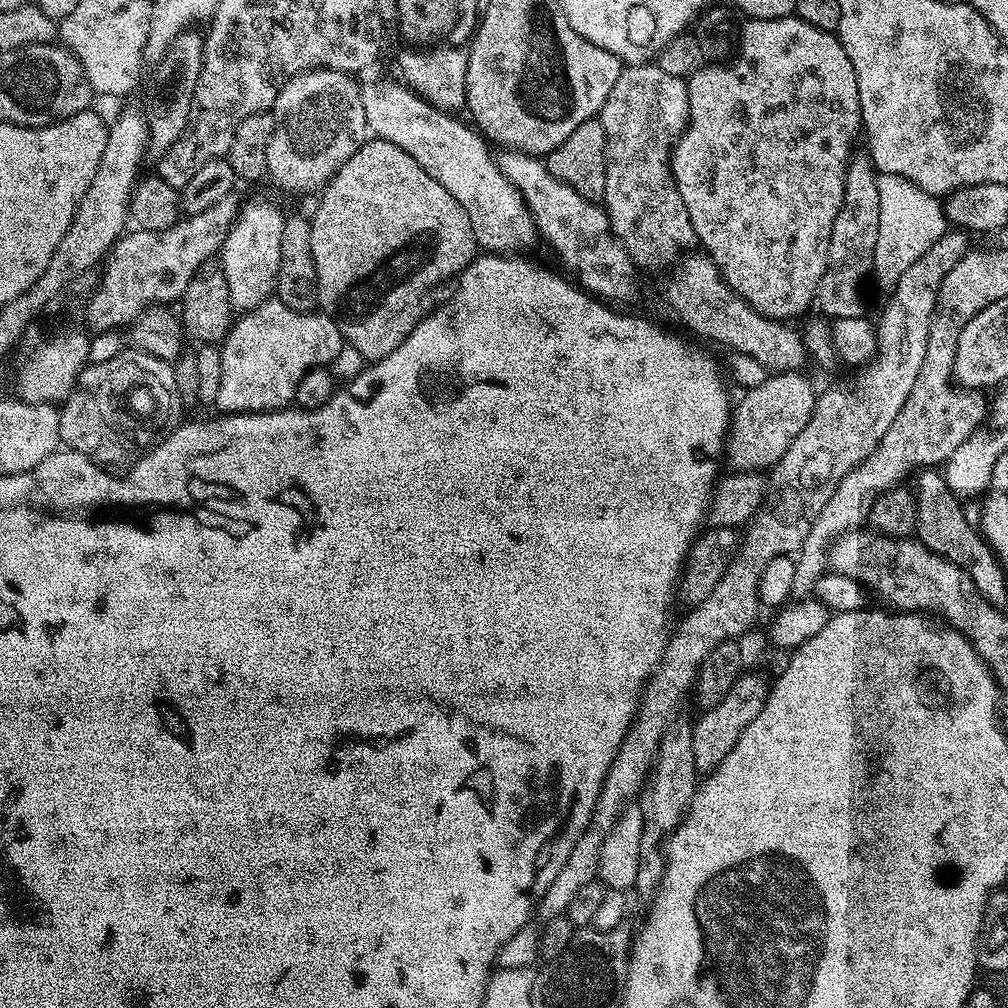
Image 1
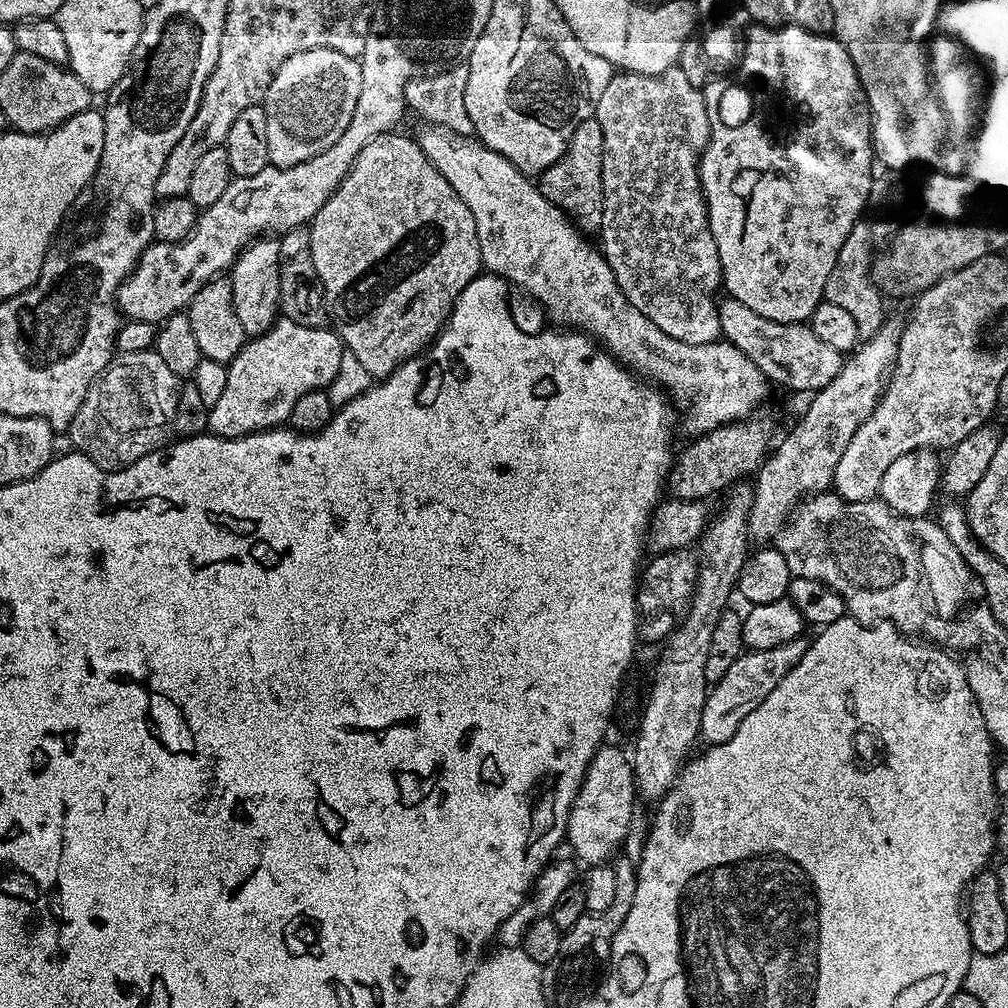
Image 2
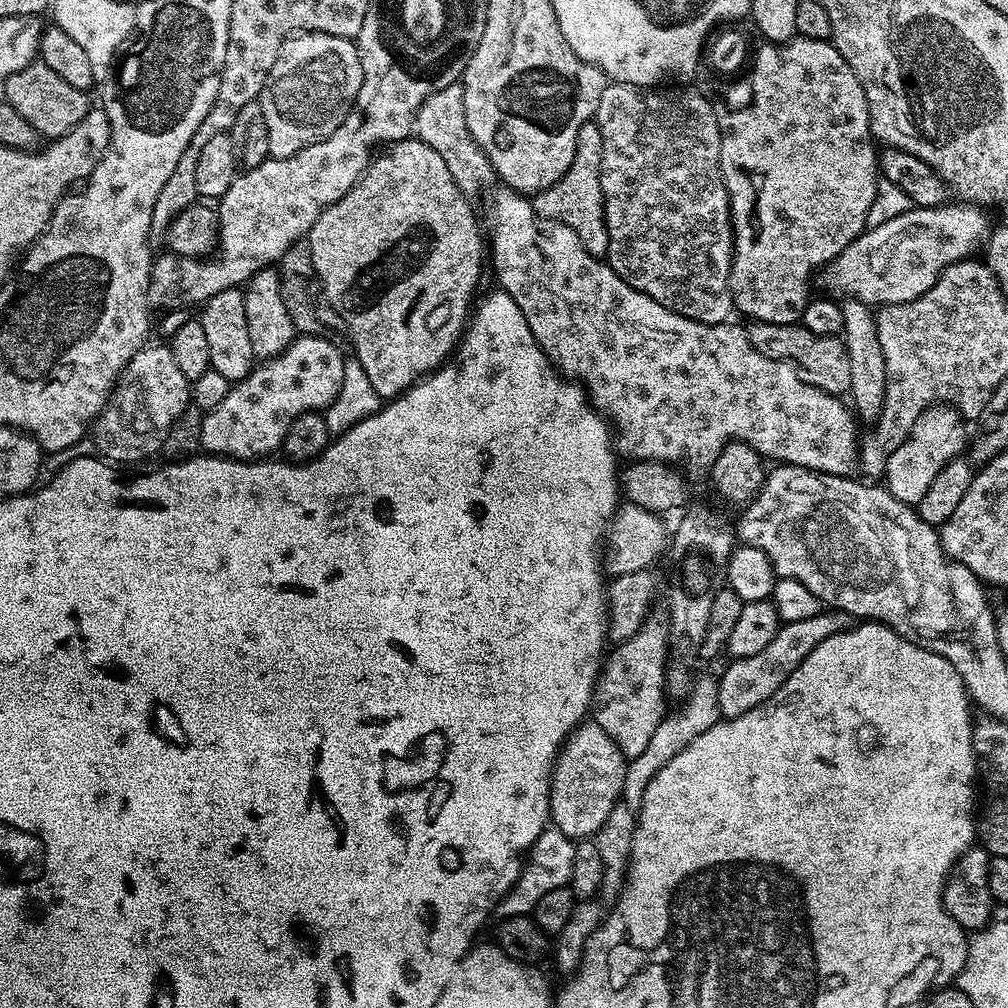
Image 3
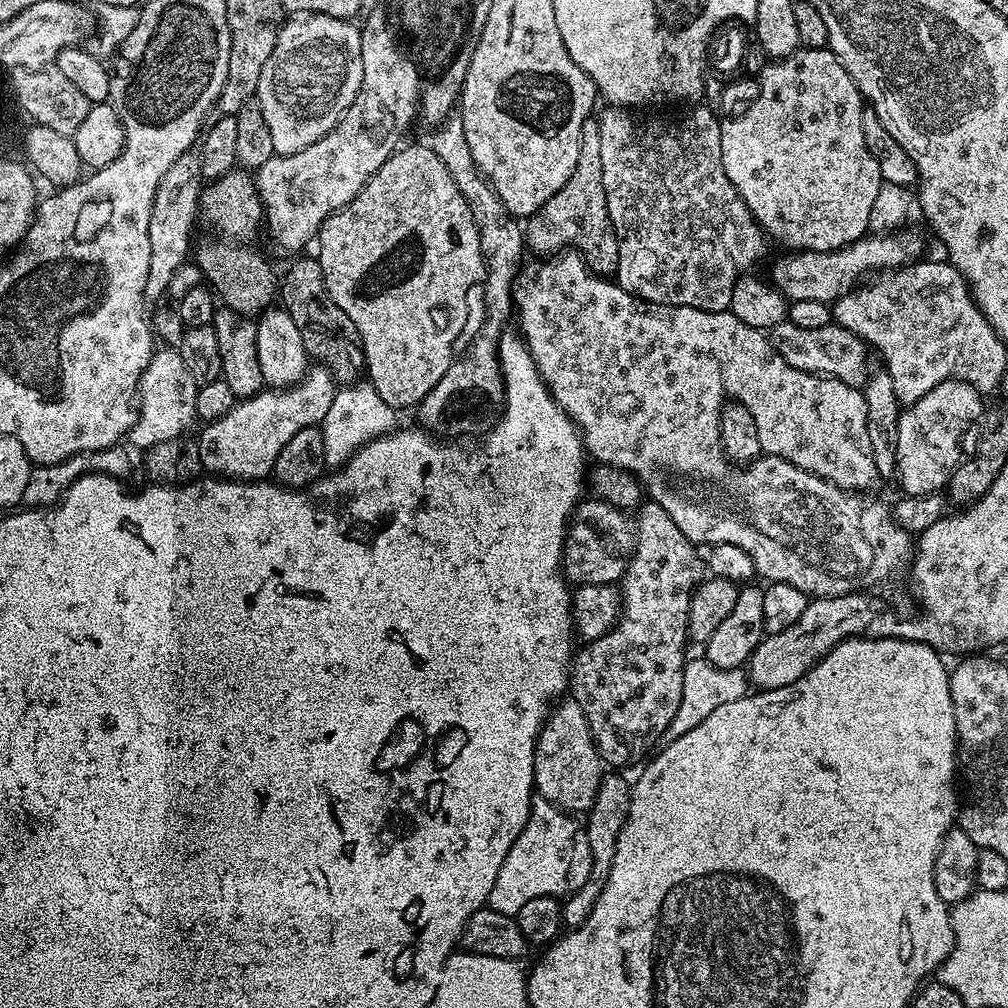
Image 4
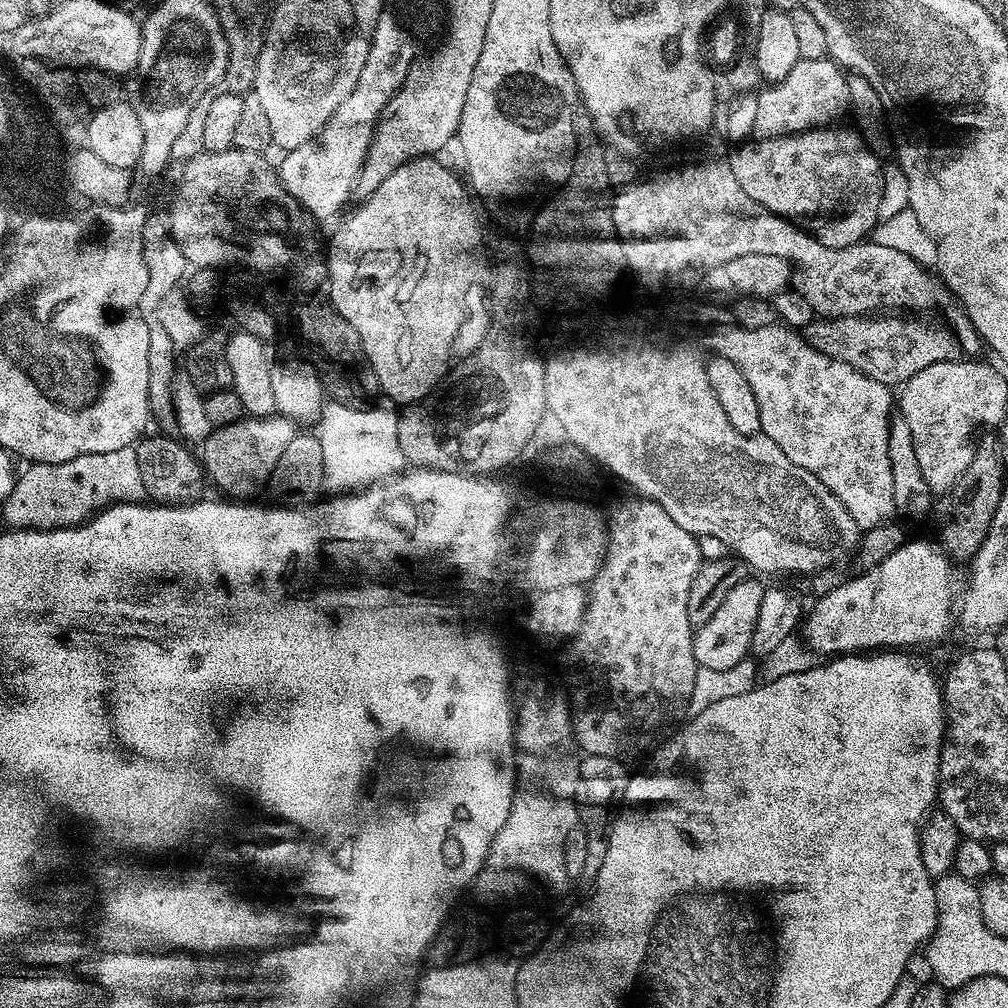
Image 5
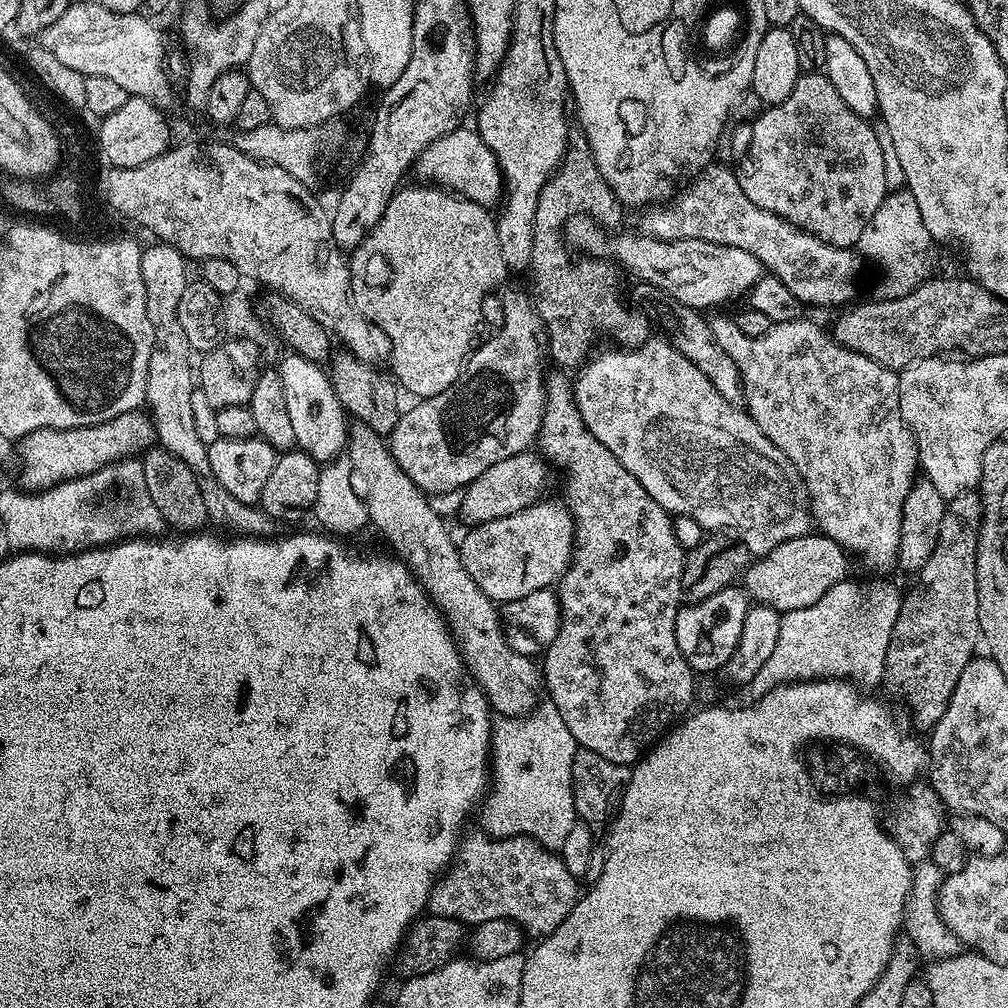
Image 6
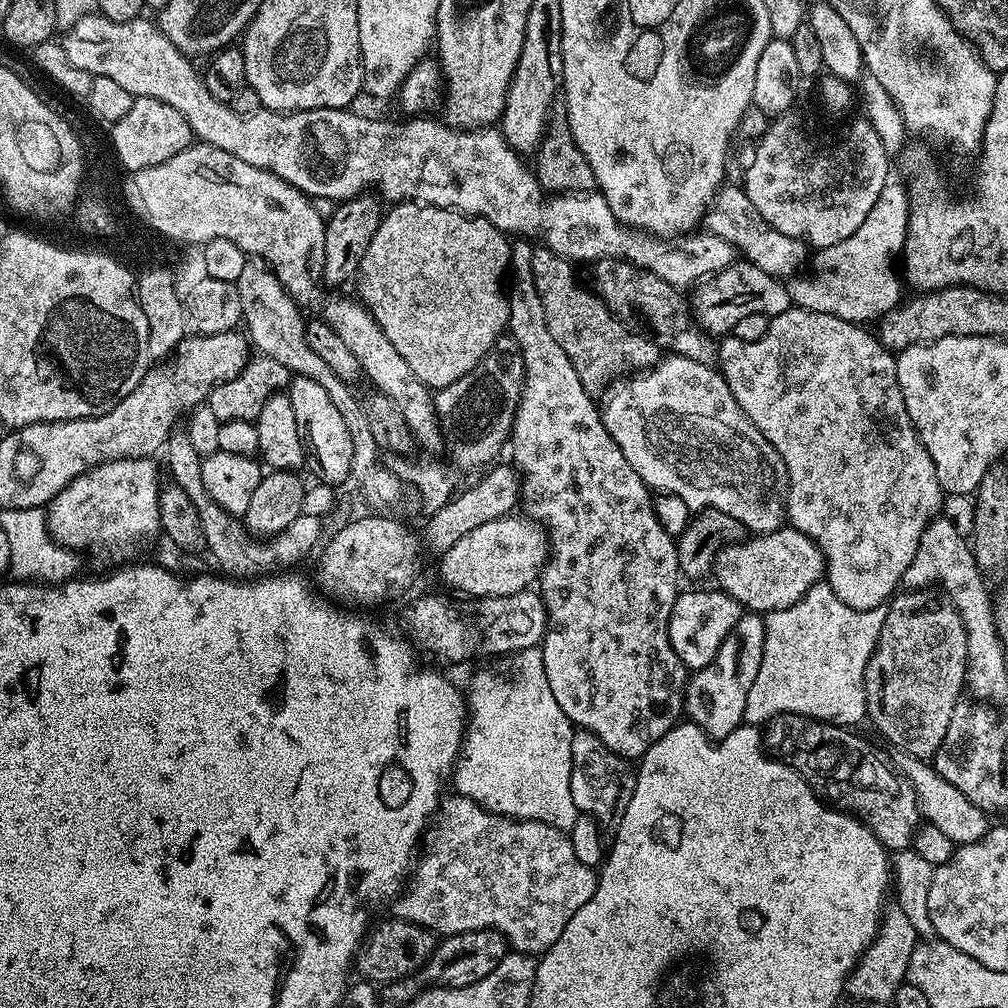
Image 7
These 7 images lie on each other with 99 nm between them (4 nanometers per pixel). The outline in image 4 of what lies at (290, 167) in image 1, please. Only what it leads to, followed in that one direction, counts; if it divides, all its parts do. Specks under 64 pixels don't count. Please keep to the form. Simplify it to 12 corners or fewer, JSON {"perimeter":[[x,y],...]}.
{"perimeter":[[285,20],[254,97],[277,156],[314,146],[362,86],[362,38]]}

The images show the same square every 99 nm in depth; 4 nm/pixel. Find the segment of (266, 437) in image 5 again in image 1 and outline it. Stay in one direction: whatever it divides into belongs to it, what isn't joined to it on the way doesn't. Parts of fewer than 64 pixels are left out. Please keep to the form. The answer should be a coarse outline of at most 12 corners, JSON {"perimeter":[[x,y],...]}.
{"perimeter":[[278,299],[219,345],[224,414],[276,412],[344,335]]}

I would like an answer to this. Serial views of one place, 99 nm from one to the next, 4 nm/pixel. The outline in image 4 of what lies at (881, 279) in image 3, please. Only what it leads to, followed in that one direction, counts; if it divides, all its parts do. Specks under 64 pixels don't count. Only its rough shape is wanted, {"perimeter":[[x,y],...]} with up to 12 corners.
{"perimeter":[[865,234],[829,252],[792,250],[770,283],[831,306],[867,272],[919,257],[910,237]]}

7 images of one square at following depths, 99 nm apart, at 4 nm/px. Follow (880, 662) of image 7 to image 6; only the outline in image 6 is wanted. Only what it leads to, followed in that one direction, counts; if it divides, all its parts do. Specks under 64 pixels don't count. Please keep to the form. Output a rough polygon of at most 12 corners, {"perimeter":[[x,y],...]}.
{"perimeter":[[979,491],[947,501],[883,683],[935,728],[981,643]]}

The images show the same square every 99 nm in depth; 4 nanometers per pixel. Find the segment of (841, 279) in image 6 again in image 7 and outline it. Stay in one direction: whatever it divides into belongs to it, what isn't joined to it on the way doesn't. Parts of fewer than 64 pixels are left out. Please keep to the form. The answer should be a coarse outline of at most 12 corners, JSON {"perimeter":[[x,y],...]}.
{"perimeter":[[725,183],[707,231],[747,263],[792,278],[805,244],[778,234],[743,187]]}

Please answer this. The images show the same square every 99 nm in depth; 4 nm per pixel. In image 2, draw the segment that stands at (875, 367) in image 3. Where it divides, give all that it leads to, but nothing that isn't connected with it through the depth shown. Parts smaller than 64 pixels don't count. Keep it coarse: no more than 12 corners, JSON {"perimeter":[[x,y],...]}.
{"perimeter":[[857,223],[826,278],[824,299],[854,318],[861,341],[882,330],[874,239]]}

